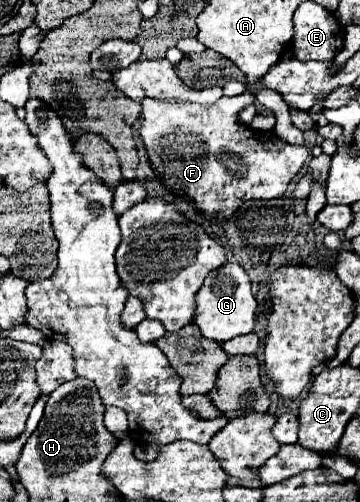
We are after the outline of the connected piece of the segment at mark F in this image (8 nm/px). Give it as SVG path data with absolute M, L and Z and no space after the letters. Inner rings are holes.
M244 92L234 98L222 96L216 104L210 104L210 106L168 104L152 98L142 100L142 110L140 110L142 124L138 134L144 142L154 174L160 178L162 186L168 192L188 198L194 204L194 210L204 214L204 218L208 220L228 220L238 210L238 206L246 200L282 198L288 184L302 170L309 156L306 146L286 144L272 132L258 132L240 124L238 112L252 102L254 102L254 96L250 92Z

